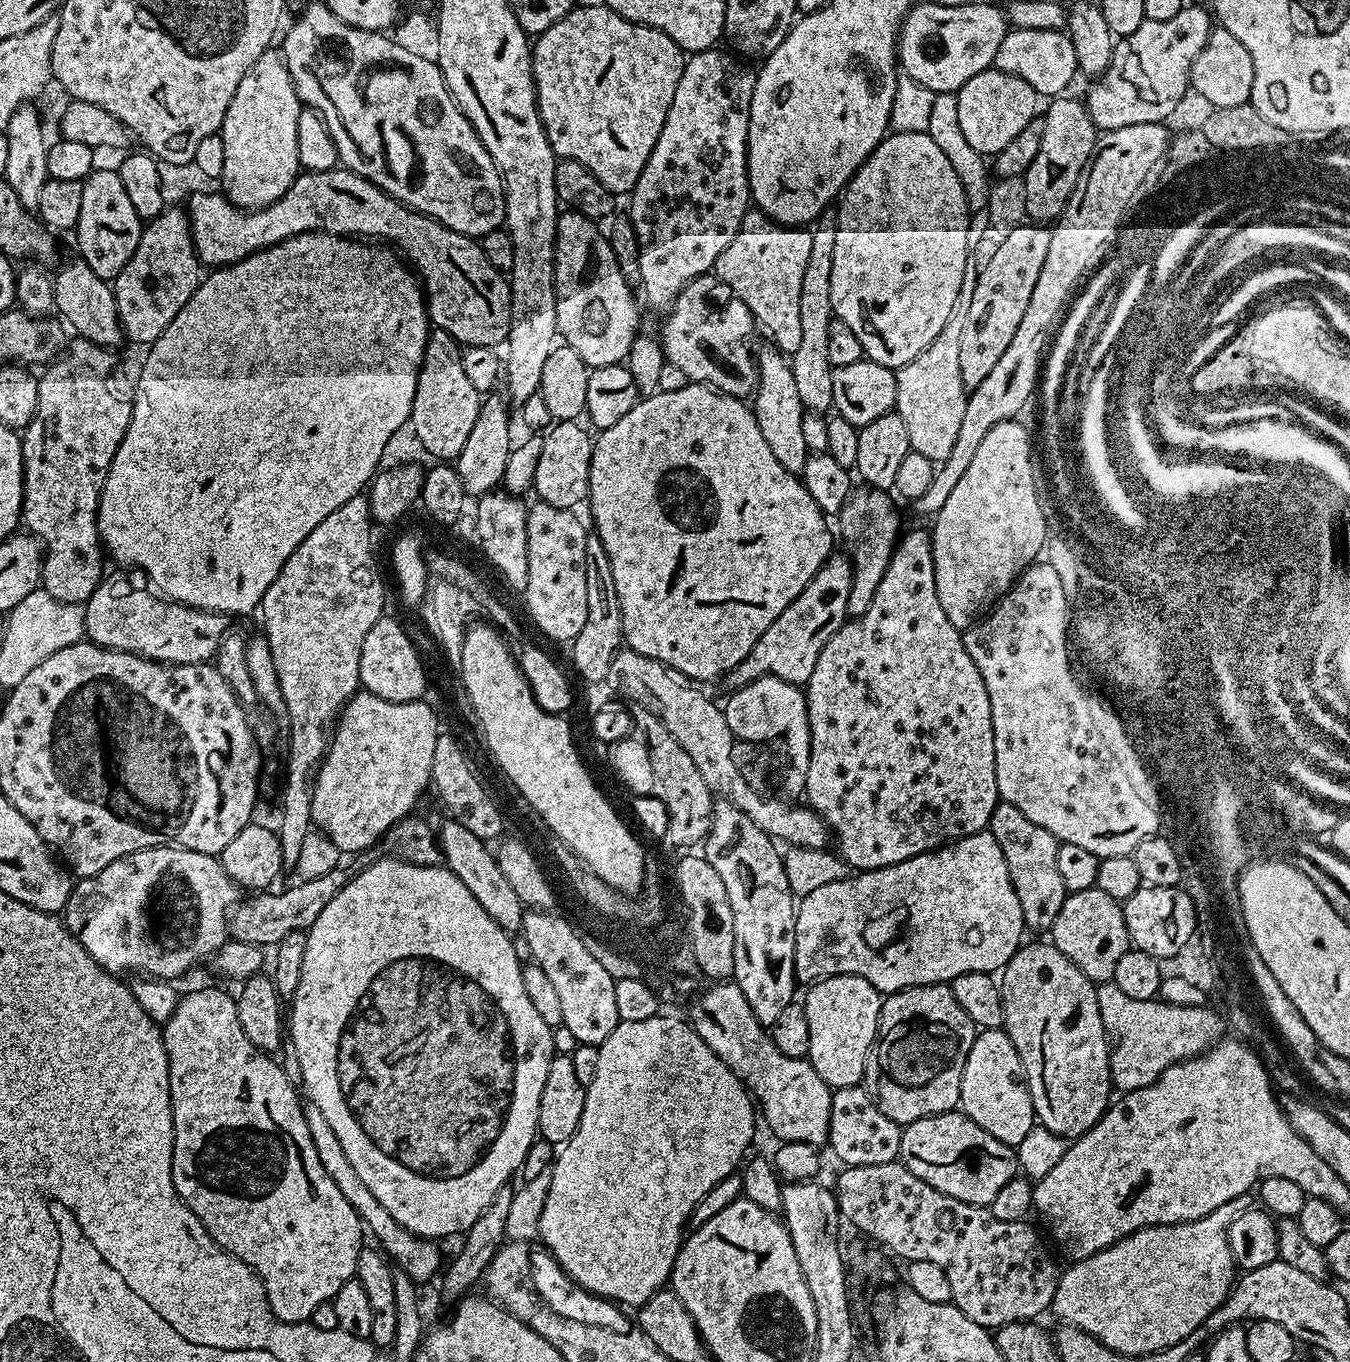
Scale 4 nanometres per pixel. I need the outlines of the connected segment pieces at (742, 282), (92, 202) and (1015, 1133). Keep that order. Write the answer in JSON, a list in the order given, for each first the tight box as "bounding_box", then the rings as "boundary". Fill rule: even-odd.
[{"bounding_box":[714,210,812,354],"boundary":[[[749,210],[738,234],[734,234],[734,242],[716,259],[714,275],[746,302],[757,325],[772,335],[771,343],[785,354],[798,350],[802,339],[798,302],[806,264],[810,262],[811,241],[812,234],[807,227],[778,224],[759,210]]]},{"bounding_box":[74,167,142,282],"boundary":[[[97,167],[82,183],[82,214],[78,214],[74,229],[76,244],[80,247],[78,256],[98,278],[112,282],[126,262],[130,262],[138,246],[142,221],[126,195],[119,171]]]},{"bounding_box":[959,1028,1037,1144],"boundary":[[[986,1028],[977,1031],[974,1046],[970,1046],[970,1054],[966,1058],[966,1066],[962,1070],[962,1086],[960,1087],[959,1111],[969,1116],[986,1134],[994,1134],[998,1142],[1020,1144],[1026,1134],[1030,1134],[1032,1125],[1037,1123],[1036,1111],[1030,1098],[1028,1082],[1024,1078],[1024,1067],[1018,1058],[1018,1050],[1014,1050],[1014,1042],[1010,1042],[1008,1033],[999,1028]]]}]

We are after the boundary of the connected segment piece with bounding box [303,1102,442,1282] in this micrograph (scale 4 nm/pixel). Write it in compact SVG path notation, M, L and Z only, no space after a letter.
M311 1102L305 1103L303 1109L306 1126L310 1126L310 1139L314 1142L314 1150L318 1150L318 1158L322 1158L322 1166L326 1166L326 1174L330 1174L334 1186L342 1190L342 1198L346 1198L346 1202L354 1206L354 1210L360 1216L360 1223L371 1235L372 1232L376 1235L375 1243L383 1249L391 1263L417 1282L430 1279L436 1271L437 1275L442 1268L439 1248L441 1245L437 1241L416 1236L410 1230L403 1228L394 1218L394 1214L390 1214L390 1210L386 1210L386 1206L382 1206L382 1202L378 1202L378 1198L370 1194L366 1182L358 1178L358 1170L350 1166L350 1158L346 1158L346 1150L342 1150L342 1142L338 1142L338 1134L334 1134L330 1122L326 1122L322 1110L318 1110L318 1106Z

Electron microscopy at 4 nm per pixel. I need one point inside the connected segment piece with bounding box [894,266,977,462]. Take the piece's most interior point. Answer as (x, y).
(931, 397)

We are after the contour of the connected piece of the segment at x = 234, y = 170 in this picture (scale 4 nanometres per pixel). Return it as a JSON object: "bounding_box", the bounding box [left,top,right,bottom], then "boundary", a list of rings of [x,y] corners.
{"bounding_box":[218,50,302,210],"boundary":[[[276,50],[263,52],[242,82],[238,82],[238,90],[234,90],[224,125],[218,133],[226,161],[218,184],[231,204],[249,210],[264,208],[278,202],[278,198],[290,190],[302,171],[298,162],[298,114],[301,107],[283,55]]]}

